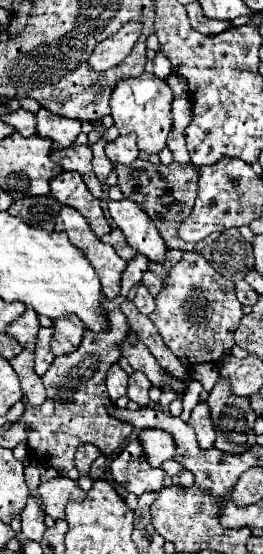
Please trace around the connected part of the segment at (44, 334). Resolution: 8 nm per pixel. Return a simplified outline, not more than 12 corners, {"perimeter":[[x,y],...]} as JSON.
{"perimeter":[[42,327],[36,335],[34,371],[38,377],[50,367],[52,329]]}

